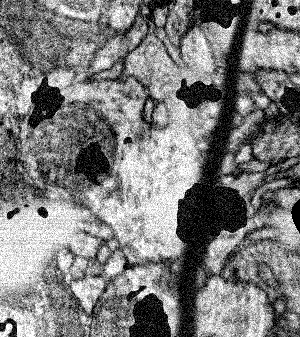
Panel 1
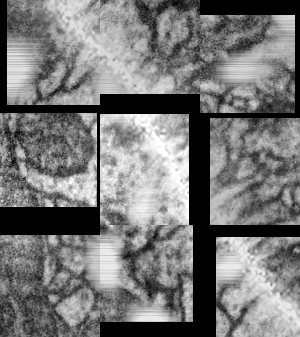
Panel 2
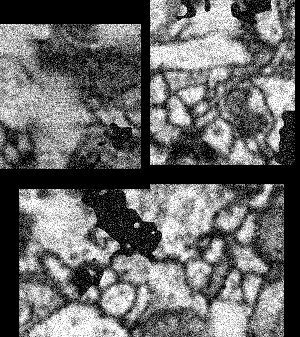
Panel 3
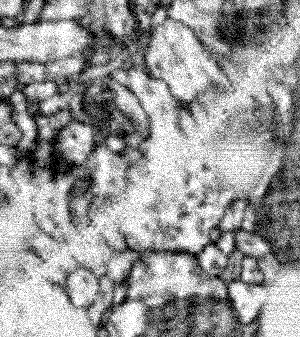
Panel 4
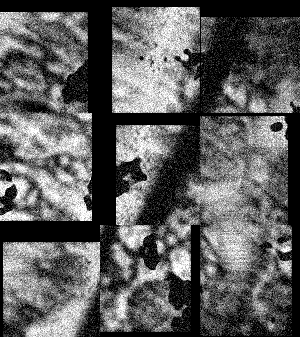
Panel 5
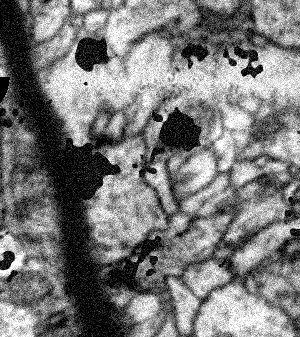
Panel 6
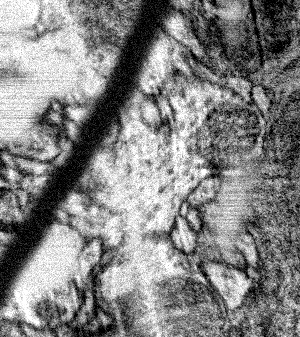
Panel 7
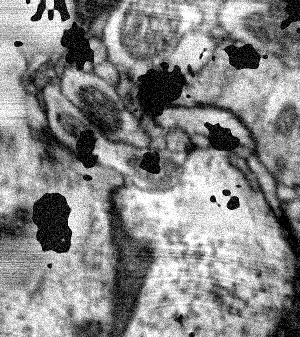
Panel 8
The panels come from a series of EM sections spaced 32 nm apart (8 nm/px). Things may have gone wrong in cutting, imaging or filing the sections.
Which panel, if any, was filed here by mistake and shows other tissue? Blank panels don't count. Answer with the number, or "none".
8

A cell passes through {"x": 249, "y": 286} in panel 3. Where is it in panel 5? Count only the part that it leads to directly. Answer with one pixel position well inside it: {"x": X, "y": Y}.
{"x": 212, "y": 235}

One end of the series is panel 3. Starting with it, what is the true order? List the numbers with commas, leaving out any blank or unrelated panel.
3, 4, 7, 1, 6, 2, 5

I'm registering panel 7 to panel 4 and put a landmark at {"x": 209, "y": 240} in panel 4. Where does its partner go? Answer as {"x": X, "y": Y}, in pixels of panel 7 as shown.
{"x": 180, "y": 211}

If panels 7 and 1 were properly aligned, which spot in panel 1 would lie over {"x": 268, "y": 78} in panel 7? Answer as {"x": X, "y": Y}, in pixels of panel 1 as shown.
{"x": 16, "y": 69}

